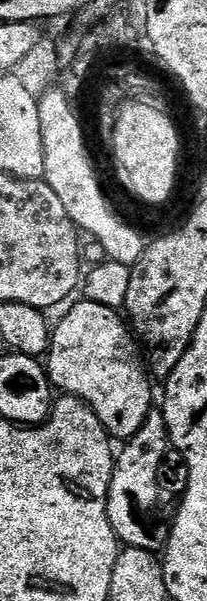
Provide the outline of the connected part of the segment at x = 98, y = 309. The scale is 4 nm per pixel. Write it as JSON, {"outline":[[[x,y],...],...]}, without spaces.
{"outline":[[[82,302],[76,304],[72,312],[60,321],[58,326],[53,327],[50,335],[50,349],[44,358],[46,373],[51,387],[63,395],[79,398],[81,402],[87,402],[96,412],[100,424],[106,433],[114,440],[130,438],[144,424],[152,407],[156,402],[156,394],[150,391],[151,375],[144,365],[144,354],[128,325],[127,319],[121,313],[104,304],[95,302]]]}

